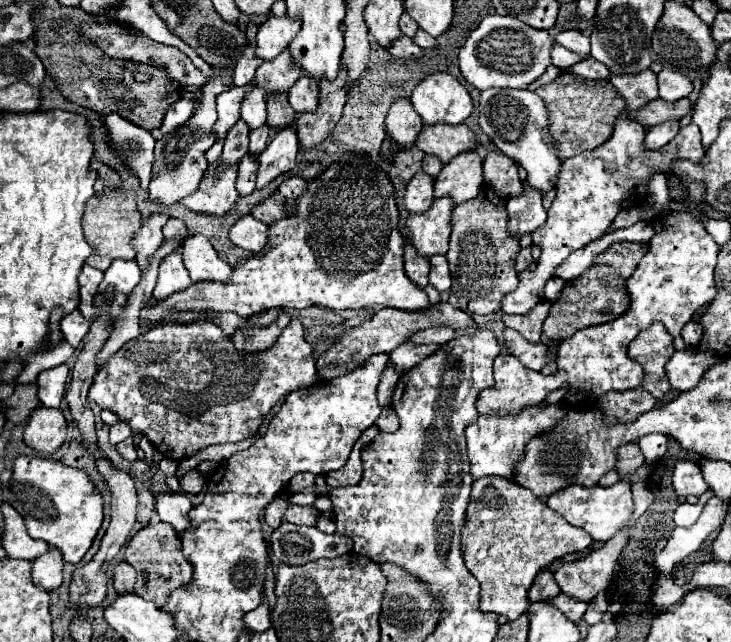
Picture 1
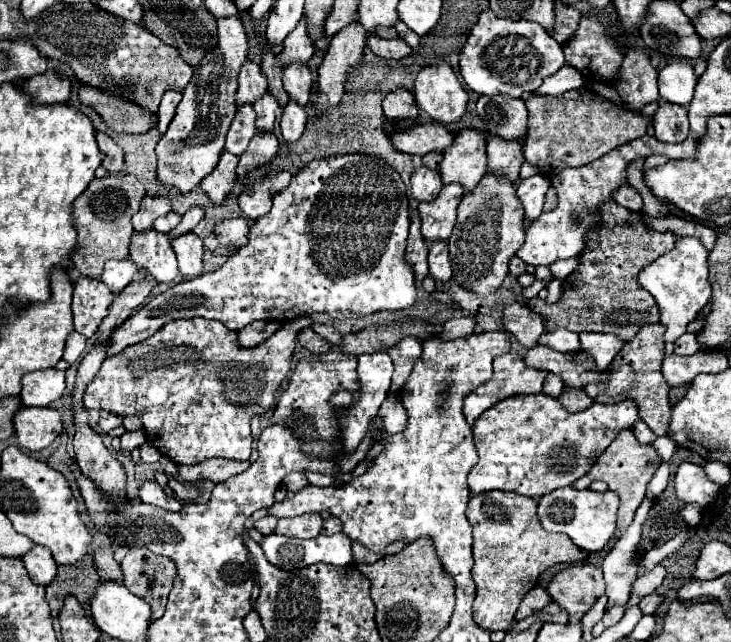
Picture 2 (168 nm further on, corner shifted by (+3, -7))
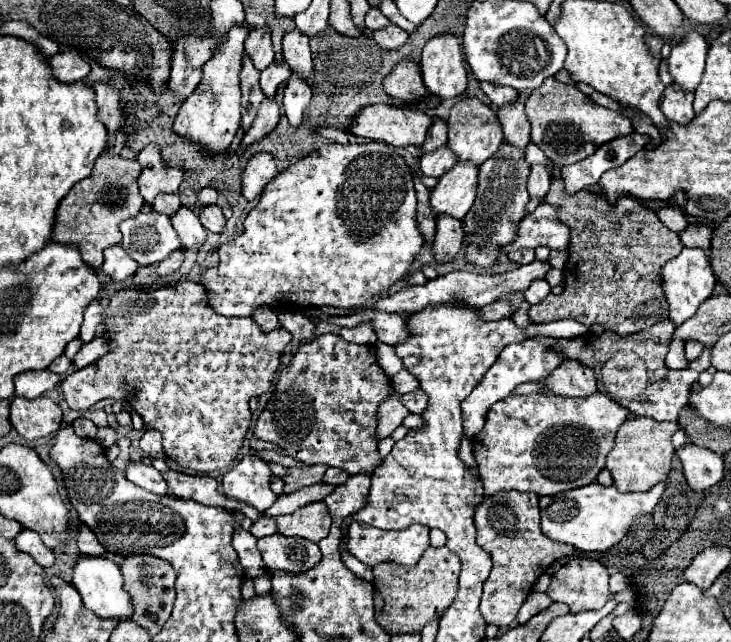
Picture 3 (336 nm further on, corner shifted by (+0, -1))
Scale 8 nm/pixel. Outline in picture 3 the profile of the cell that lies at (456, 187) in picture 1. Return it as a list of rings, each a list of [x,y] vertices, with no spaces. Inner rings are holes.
[[[462,99],[458,101],[448,117],[448,147],[456,153],[458,161],[470,161],[476,167],[482,165],[486,159],[490,159],[498,147],[502,145],[500,141],[500,121],[496,117],[496,111],[484,105],[478,99]]]

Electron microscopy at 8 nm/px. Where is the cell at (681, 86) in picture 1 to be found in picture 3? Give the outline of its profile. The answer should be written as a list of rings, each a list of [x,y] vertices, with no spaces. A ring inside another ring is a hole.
[[[690,31],[682,43],[678,43],[668,57],[668,71],[674,85],[680,85],[684,91],[694,91],[704,73],[708,43],[706,37]]]

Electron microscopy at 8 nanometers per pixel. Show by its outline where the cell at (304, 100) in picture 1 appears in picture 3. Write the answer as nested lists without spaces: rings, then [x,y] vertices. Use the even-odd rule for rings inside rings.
[[[296,29],[284,35],[284,61],[288,63],[292,73],[302,79],[308,79],[314,71],[308,37],[304,37],[302,33],[296,33]]]

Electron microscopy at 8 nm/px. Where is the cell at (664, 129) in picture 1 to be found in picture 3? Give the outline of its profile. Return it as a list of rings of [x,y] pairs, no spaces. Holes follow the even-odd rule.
[[[670,85],[664,89],[664,95],[660,99],[660,109],[668,121],[678,125],[688,125],[694,119],[692,101],[694,101],[694,93],[686,93]]]

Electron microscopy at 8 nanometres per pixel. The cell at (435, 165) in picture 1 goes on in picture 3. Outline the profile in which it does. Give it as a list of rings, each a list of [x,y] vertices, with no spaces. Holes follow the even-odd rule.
[[[434,117],[432,129],[428,131],[428,137],[426,137],[424,145],[422,145],[422,151],[424,151],[424,153],[430,153],[430,151],[436,151],[436,149],[444,147],[446,141],[448,141],[448,135],[446,135],[446,133],[448,133],[448,131],[446,131],[446,123],[444,123],[442,119]]]

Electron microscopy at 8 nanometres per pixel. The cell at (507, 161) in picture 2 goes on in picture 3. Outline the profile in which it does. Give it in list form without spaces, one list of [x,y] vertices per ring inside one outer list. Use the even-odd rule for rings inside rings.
[[[518,99],[516,105],[510,105],[508,109],[498,109],[498,119],[502,123],[504,143],[526,151],[526,145],[530,143],[530,125],[524,113],[524,101]]]

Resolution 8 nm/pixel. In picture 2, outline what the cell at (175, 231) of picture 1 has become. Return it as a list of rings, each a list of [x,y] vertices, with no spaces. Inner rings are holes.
[[[169,211],[169,215],[163,215],[161,219],[157,219],[157,221],[153,223],[153,227],[155,227],[157,231],[161,231],[161,233],[169,233],[179,221],[181,221],[181,215],[177,215],[175,211]]]

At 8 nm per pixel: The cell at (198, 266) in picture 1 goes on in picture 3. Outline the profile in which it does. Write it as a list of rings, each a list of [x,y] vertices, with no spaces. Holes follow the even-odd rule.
[[[188,207],[178,209],[178,213],[172,217],[172,227],[182,241],[182,249],[186,251],[200,247],[206,241],[206,229],[202,227],[198,215]]]

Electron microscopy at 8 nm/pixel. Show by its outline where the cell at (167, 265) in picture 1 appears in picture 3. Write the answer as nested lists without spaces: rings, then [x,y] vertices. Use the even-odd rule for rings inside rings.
[[[152,209],[122,221],[120,231],[124,235],[122,249],[126,249],[126,253],[142,267],[164,261],[180,249],[180,239],[172,229],[170,217]]]

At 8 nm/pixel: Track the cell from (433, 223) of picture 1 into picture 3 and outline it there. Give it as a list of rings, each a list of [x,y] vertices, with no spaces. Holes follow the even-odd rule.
[[[454,165],[430,193],[430,207],[436,215],[450,215],[462,219],[476,197],[476,177],[478,169],[472,165]]]

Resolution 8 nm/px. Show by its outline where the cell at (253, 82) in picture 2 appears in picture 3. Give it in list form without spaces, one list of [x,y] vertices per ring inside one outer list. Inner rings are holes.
[[[252,29],[244,41],[244,49],[258,71],[264,71],[268,65],[272,65],[274,49],[270,41],[270,29]]]

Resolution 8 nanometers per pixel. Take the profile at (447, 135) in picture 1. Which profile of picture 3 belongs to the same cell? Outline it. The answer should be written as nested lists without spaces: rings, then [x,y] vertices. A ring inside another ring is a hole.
[[[372,105],[358,113],[350,133],[384,141],[394,147],[420,147],[432,125],[432,117],[422,111],[410,111],[394,105]]]

